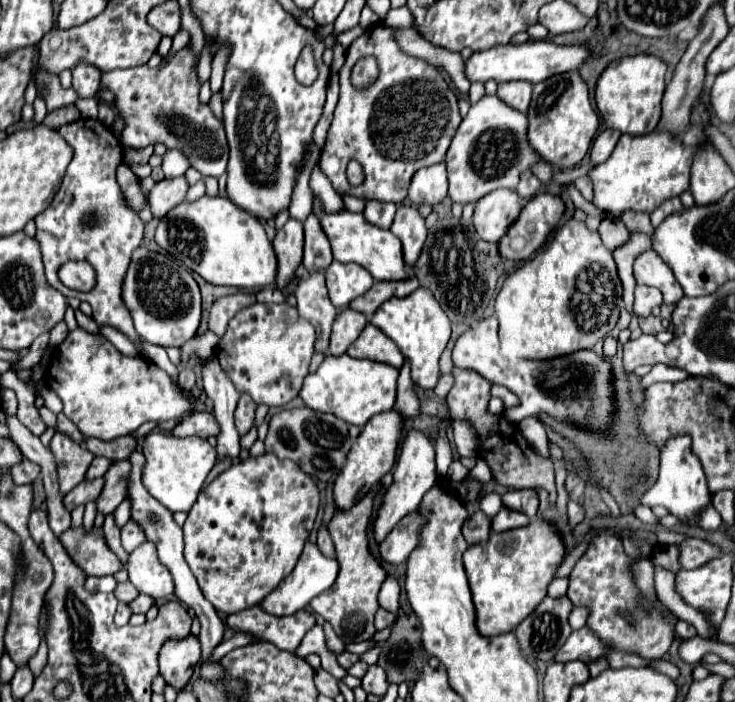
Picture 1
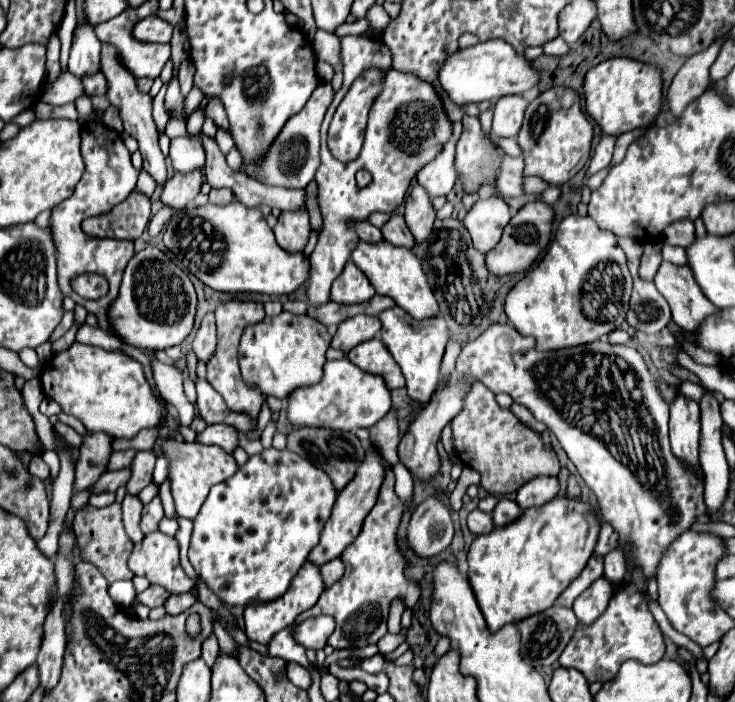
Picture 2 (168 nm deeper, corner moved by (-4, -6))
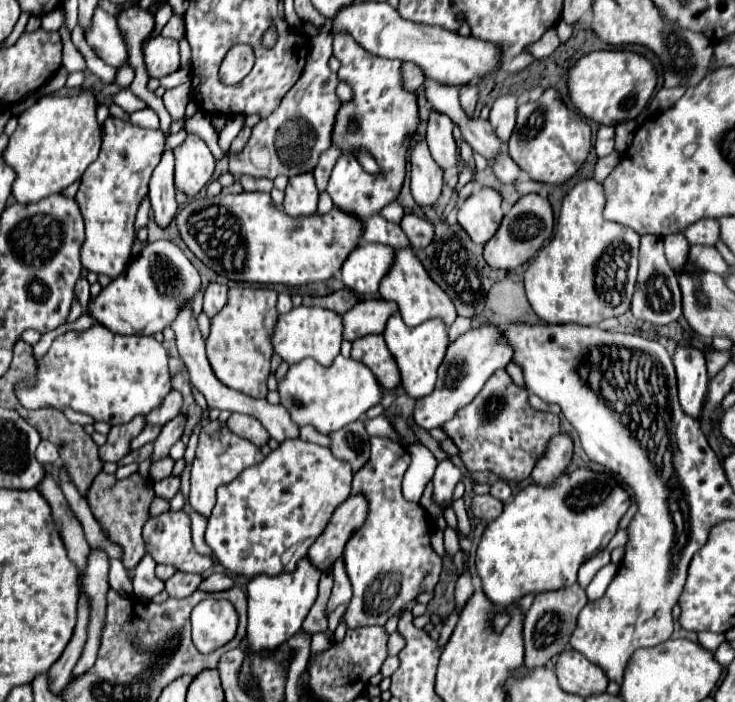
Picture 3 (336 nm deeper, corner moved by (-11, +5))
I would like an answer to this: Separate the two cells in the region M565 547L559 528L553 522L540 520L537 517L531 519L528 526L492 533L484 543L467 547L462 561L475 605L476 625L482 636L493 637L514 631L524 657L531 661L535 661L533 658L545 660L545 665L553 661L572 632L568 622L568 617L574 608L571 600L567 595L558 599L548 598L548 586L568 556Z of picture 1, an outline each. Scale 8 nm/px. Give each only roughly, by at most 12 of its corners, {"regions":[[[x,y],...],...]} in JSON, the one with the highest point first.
{"regions":[[[535,517],[462,561],[482,636],[512,632],[568,556]],[[567,595],[514,628],[522,655],[553,661],[572,632]]]}

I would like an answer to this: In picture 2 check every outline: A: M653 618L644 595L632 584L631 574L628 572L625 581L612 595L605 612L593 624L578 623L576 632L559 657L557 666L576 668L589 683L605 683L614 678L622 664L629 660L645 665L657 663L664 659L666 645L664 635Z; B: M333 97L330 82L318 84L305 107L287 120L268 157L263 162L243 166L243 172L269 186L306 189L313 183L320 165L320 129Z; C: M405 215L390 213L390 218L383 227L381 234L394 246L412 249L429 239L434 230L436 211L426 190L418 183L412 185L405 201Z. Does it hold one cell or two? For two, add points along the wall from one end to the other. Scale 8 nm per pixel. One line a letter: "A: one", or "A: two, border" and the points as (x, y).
A: one
B: one
C: two, border (404, 216), (403, 218), (413, 238), (414, 246)

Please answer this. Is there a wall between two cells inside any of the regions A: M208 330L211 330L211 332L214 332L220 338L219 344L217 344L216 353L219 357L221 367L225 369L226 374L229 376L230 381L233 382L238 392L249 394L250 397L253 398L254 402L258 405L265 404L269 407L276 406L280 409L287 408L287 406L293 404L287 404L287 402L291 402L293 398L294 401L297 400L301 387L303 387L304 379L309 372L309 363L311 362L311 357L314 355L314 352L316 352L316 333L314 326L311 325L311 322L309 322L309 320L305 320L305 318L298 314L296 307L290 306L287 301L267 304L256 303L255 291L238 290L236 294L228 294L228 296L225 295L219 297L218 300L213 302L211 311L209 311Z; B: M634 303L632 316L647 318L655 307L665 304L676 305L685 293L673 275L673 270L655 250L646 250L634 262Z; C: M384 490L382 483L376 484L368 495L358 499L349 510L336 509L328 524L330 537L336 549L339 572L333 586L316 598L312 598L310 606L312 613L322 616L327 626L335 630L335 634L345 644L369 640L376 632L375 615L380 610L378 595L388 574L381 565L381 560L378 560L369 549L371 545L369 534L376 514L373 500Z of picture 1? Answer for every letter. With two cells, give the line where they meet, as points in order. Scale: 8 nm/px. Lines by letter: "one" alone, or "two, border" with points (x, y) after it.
A: two, border (255, 303), (243, 307), (228, 322), (220, 339)
B: two, border (636, 285), (648, 284), (656, 287), (660, 292), (663, 302)
C: one

